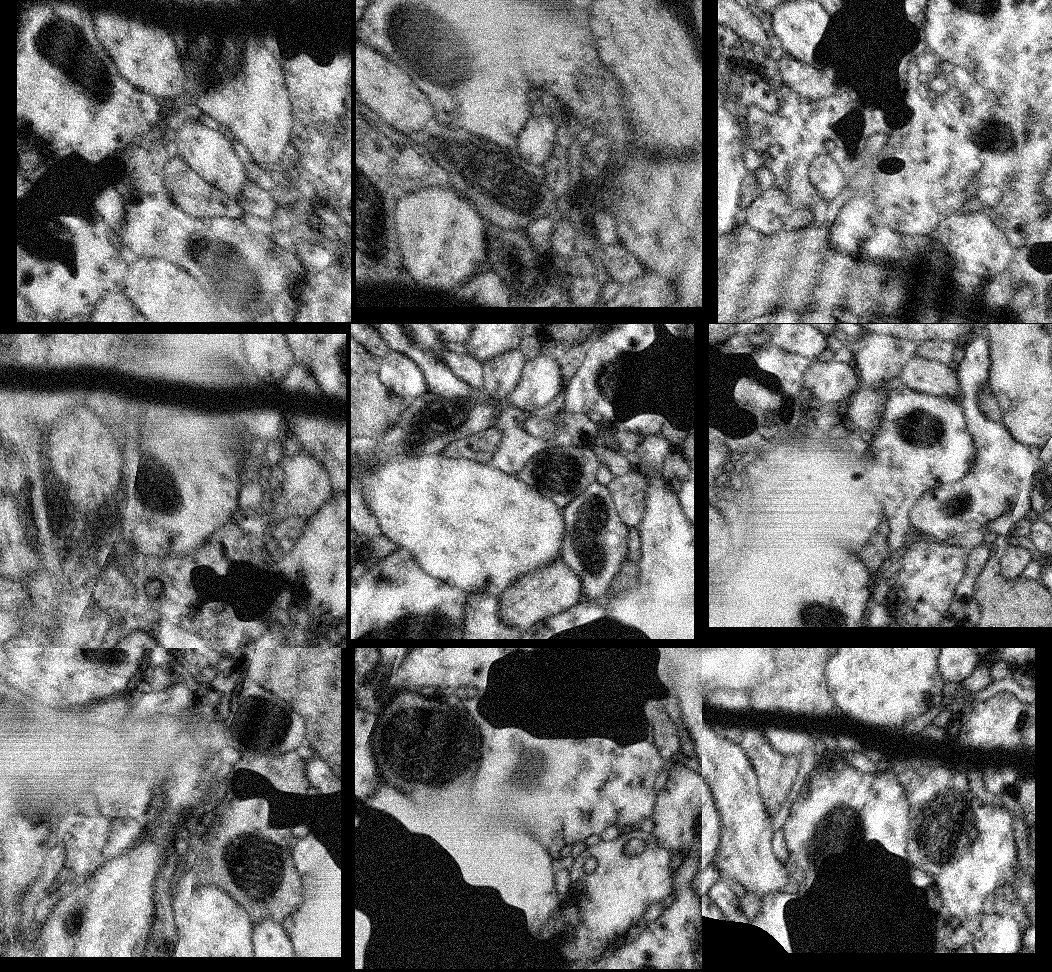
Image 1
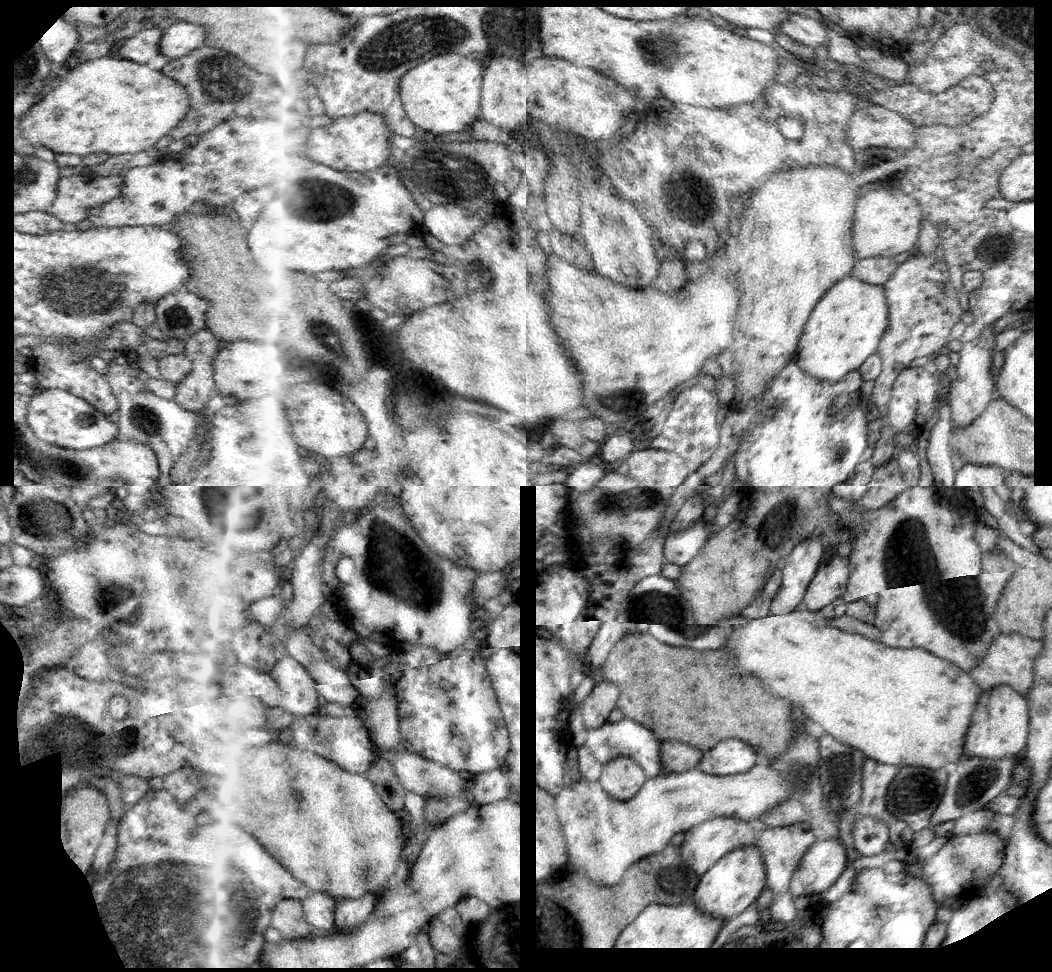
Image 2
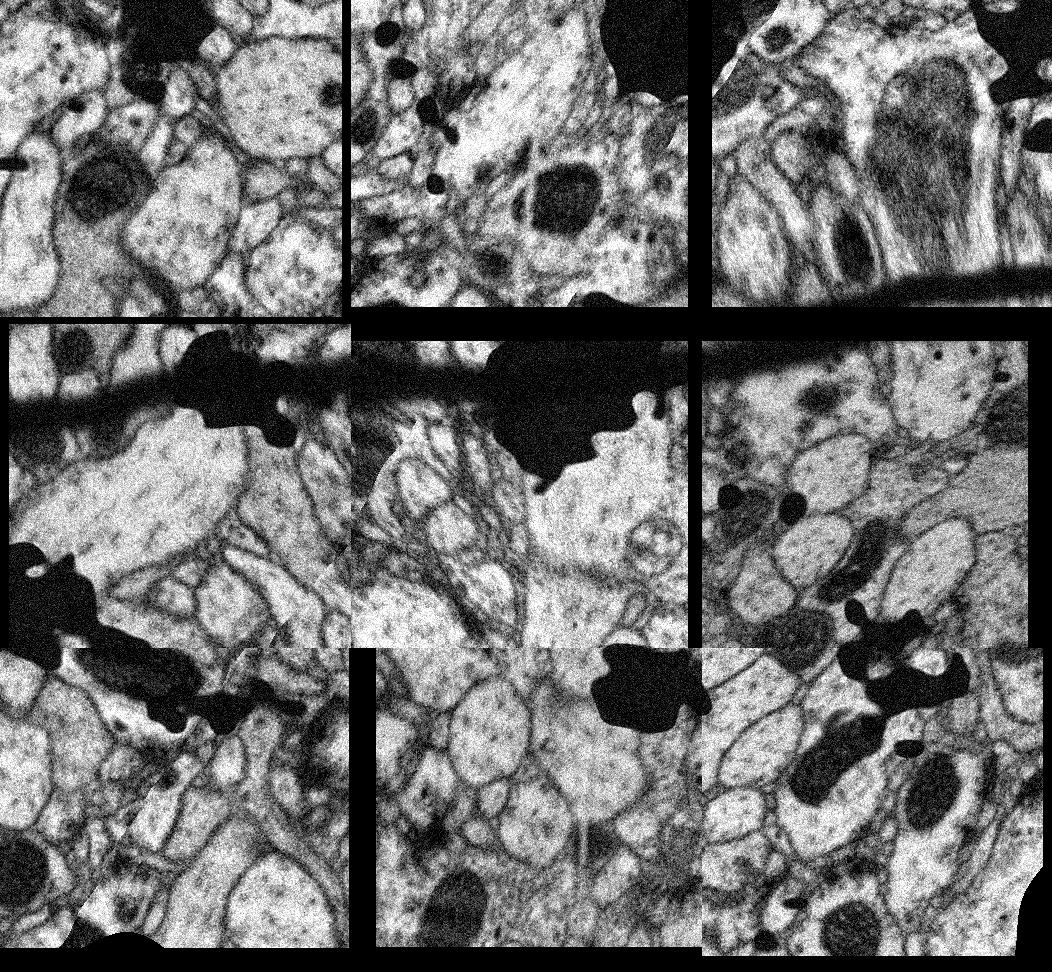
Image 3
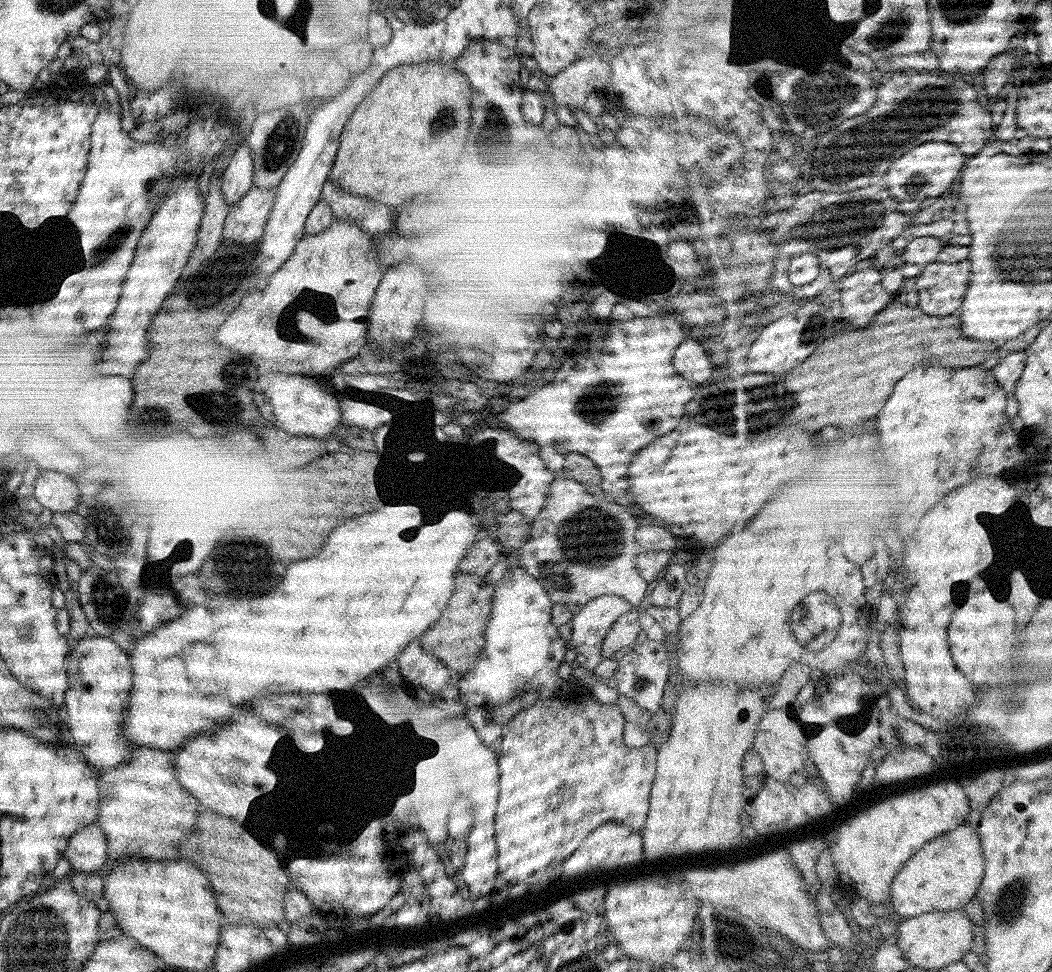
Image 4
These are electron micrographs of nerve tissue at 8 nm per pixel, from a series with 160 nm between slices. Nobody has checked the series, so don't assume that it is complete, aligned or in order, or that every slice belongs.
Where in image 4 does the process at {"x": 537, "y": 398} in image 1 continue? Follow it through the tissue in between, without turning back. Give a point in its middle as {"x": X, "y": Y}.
{"x": 55, "y": 492}

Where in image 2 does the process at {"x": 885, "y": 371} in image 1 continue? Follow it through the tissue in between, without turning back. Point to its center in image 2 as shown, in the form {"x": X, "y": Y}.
{"x": 348, "y": 742}

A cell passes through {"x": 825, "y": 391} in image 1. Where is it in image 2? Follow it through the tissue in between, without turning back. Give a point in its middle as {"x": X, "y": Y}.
{"x": 295, "y": 682}

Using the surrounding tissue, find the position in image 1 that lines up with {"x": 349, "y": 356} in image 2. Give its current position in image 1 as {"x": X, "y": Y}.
{"x": 935, "y": 294}

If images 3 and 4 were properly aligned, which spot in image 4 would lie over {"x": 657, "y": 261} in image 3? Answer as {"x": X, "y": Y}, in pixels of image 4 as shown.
{"x": 817, "y": 335}

